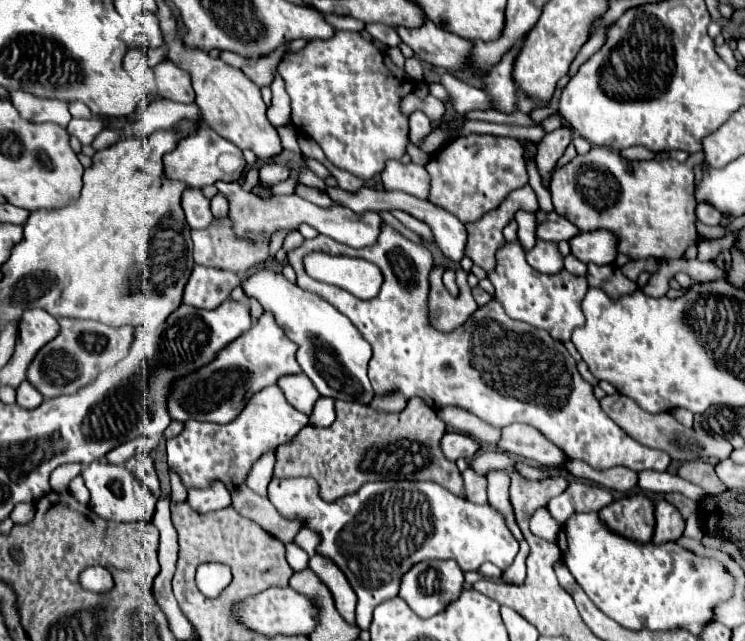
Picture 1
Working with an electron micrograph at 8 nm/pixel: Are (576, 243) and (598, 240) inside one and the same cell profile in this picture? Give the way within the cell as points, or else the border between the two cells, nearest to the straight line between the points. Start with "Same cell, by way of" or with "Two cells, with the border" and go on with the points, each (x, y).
Same cell, by way of (587, 239)

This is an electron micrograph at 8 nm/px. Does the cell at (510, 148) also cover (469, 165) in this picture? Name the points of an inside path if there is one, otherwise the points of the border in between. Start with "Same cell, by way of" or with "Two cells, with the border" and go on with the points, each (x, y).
Same cell, by way of (494, 153)

